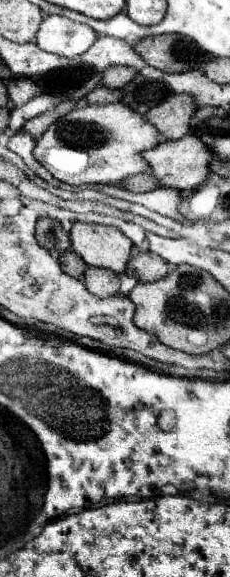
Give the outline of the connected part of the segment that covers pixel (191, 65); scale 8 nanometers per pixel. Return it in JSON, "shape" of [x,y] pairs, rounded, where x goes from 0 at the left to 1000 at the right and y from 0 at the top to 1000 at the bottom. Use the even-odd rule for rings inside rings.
{"shape":[[[648,62],[596,73],[587,87],[709,125],[822,125],[891,104],[891,90],[796,62]]]}

